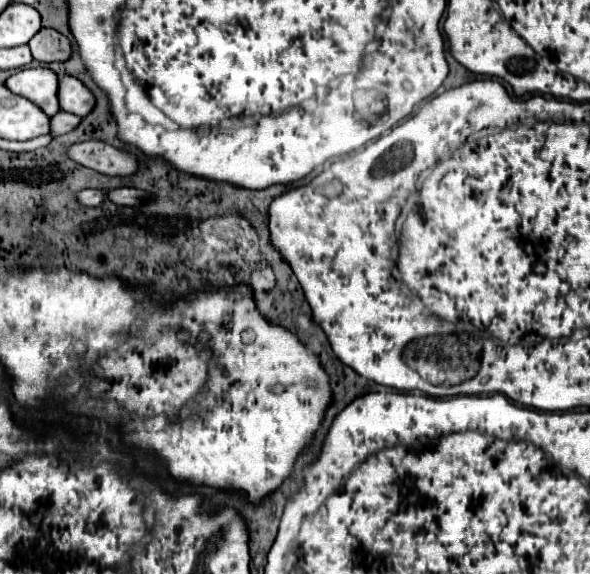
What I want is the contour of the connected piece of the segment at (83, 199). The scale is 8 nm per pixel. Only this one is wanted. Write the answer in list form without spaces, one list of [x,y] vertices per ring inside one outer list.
[[[84,189],[84,191],[80,191],[78,199],[80,199],[80,203],[84,203],[84,205],[96,207],[96,205],[102,205],[104,201],[108,201],[106,195],[108,195],[106,189]]]

